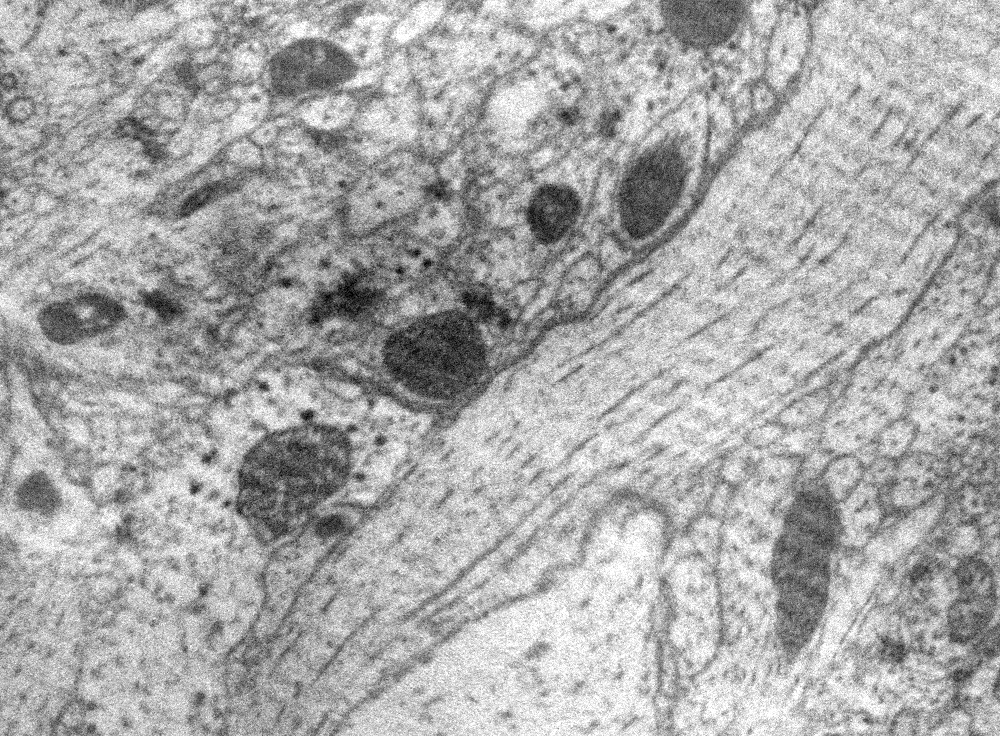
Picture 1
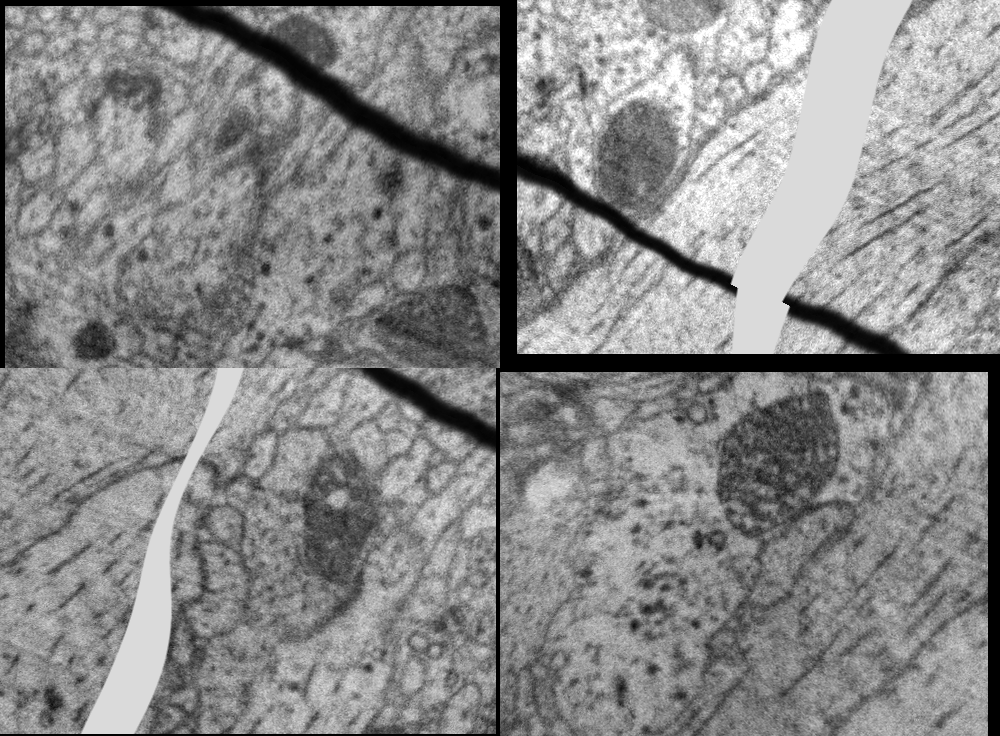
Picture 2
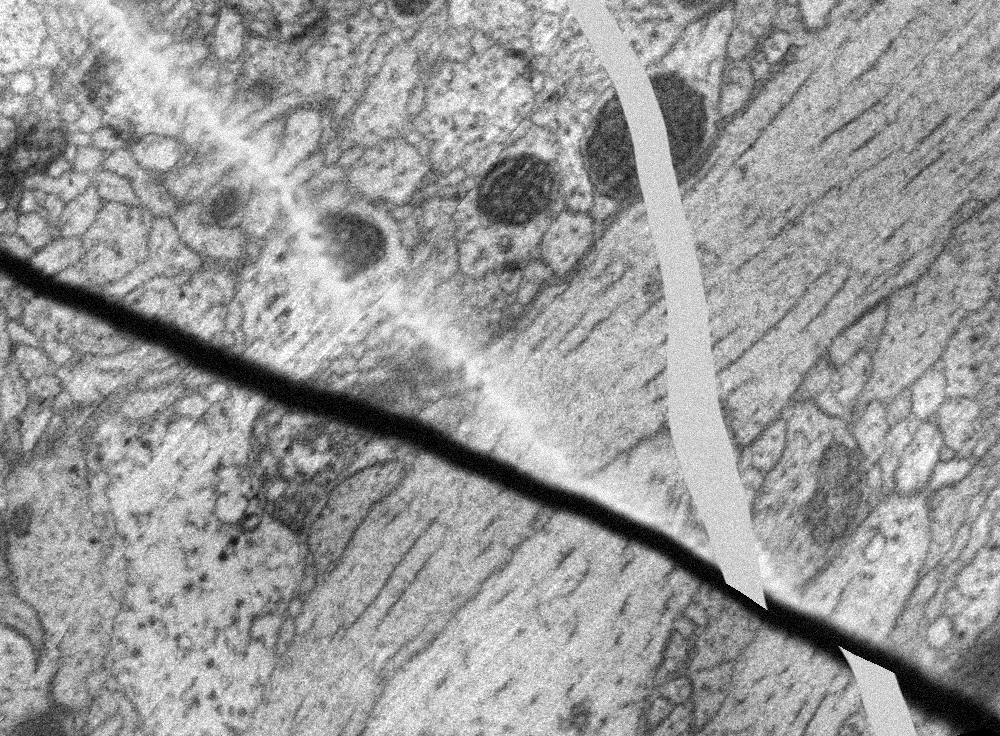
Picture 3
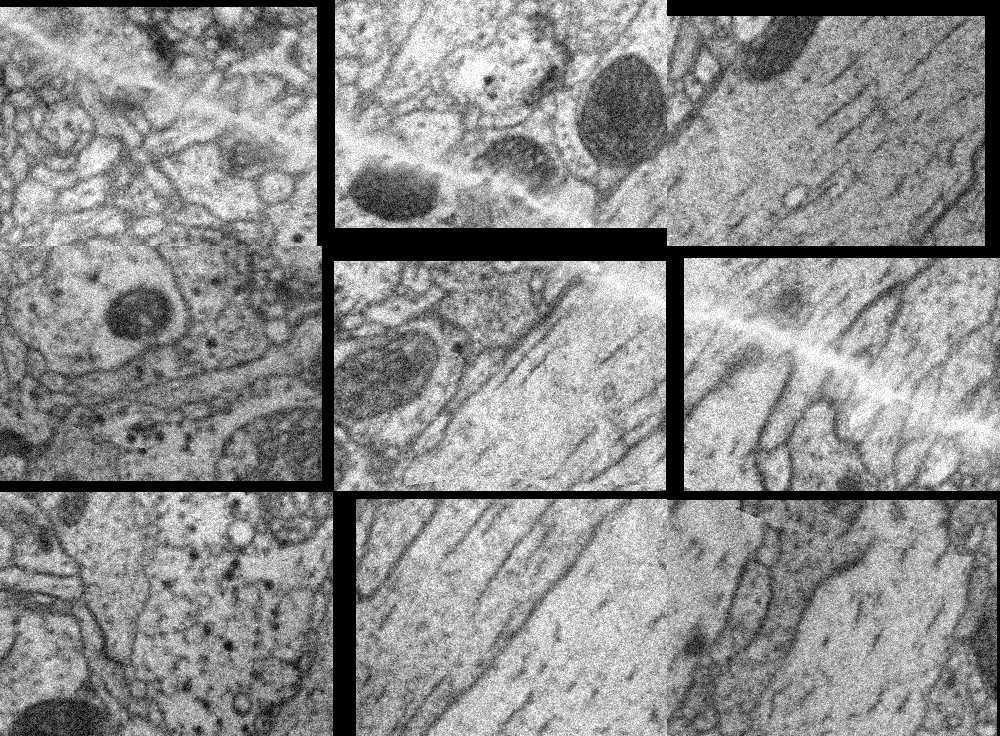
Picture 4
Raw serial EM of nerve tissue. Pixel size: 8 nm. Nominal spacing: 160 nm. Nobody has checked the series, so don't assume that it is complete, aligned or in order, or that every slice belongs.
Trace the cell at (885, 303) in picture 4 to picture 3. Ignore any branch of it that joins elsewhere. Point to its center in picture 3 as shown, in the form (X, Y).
(851, 342)

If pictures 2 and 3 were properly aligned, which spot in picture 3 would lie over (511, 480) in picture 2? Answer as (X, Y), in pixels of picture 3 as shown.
(20, 504)

